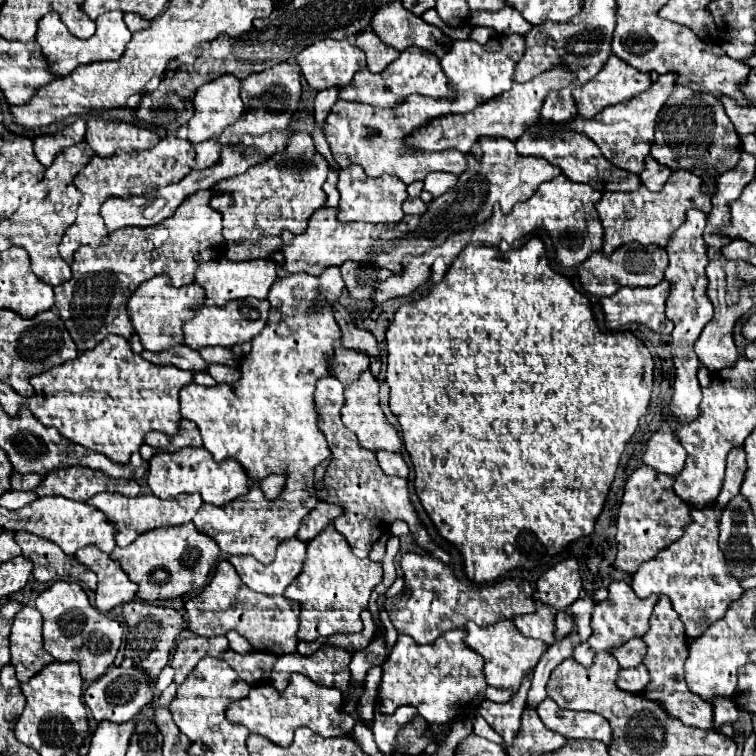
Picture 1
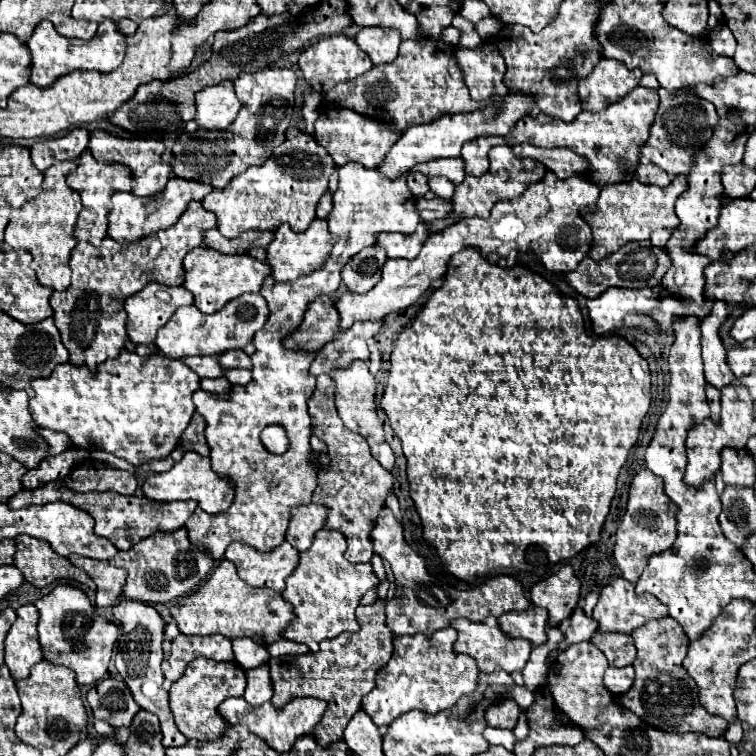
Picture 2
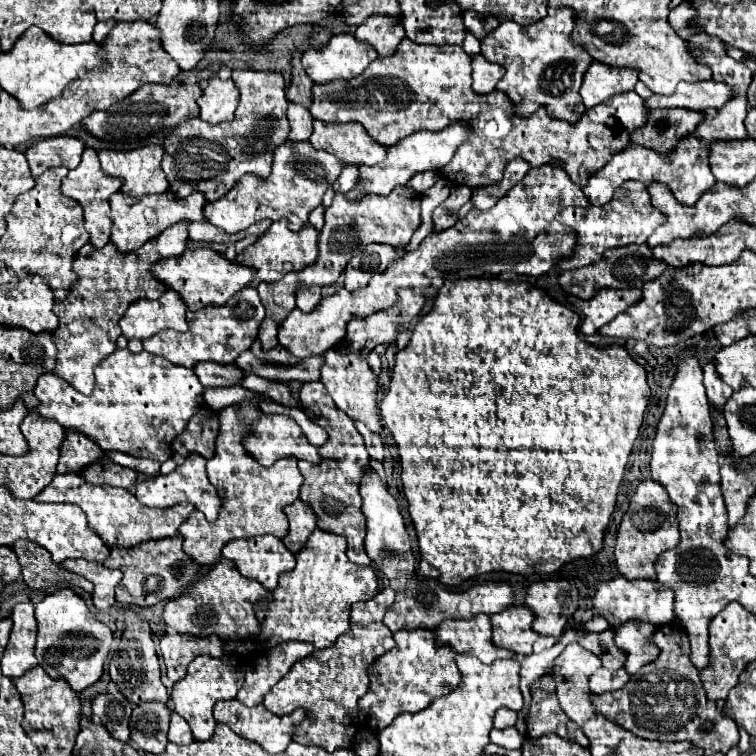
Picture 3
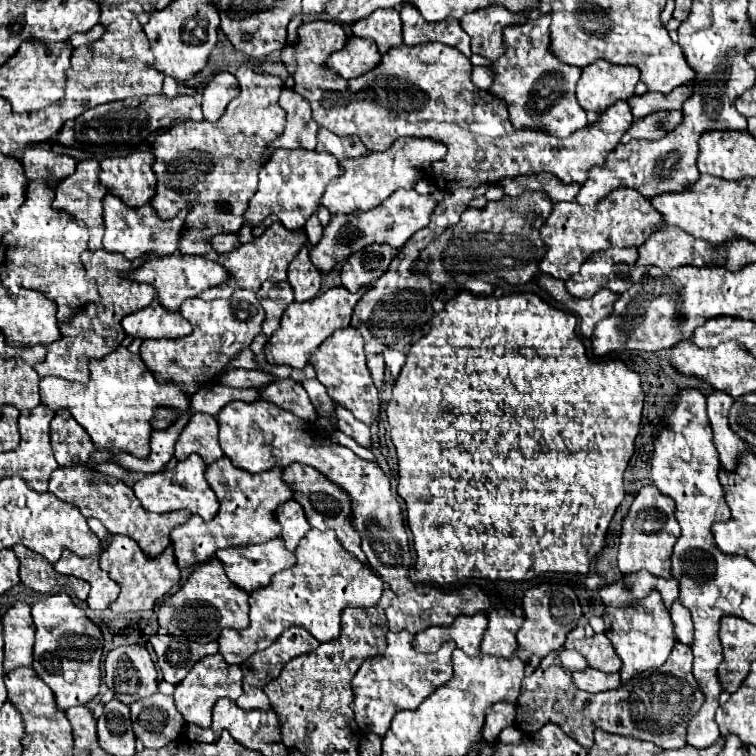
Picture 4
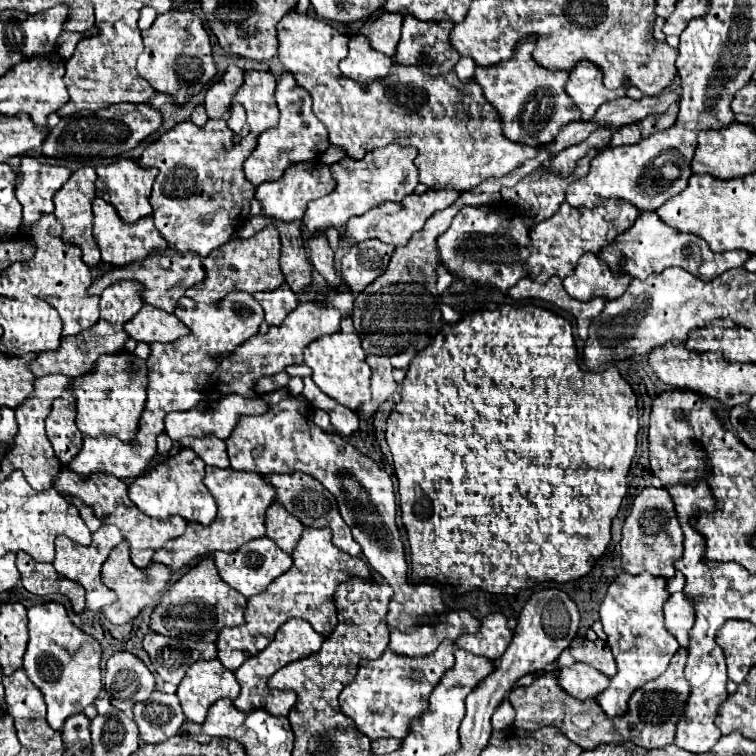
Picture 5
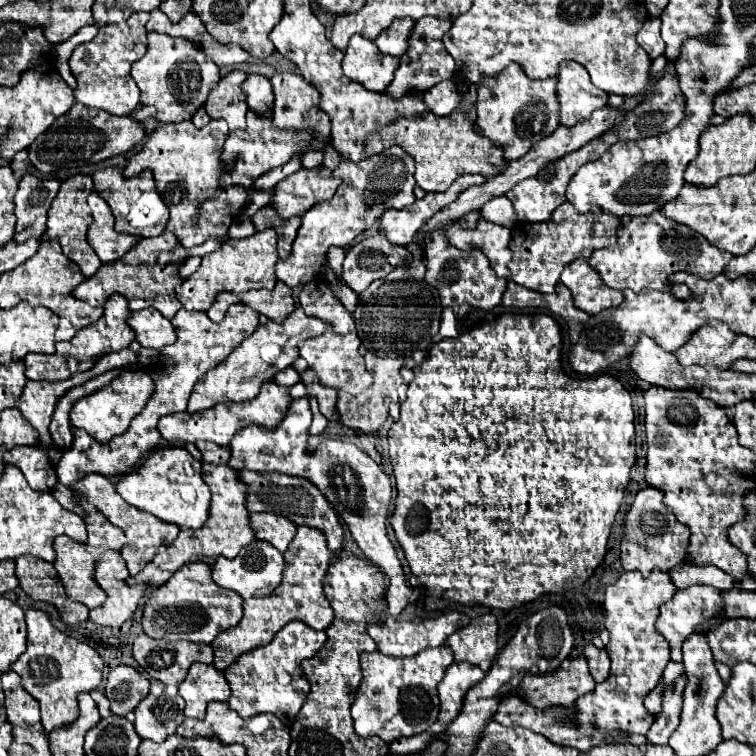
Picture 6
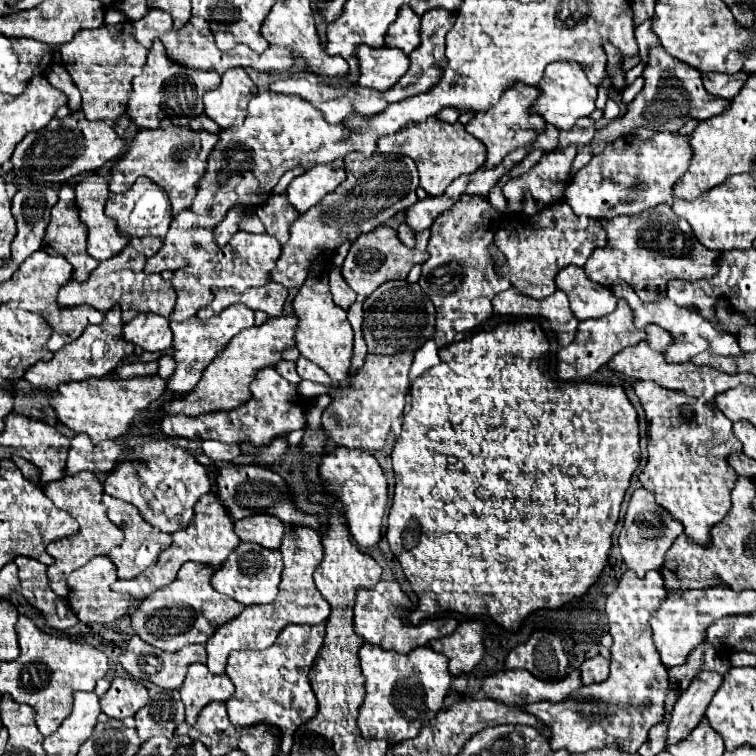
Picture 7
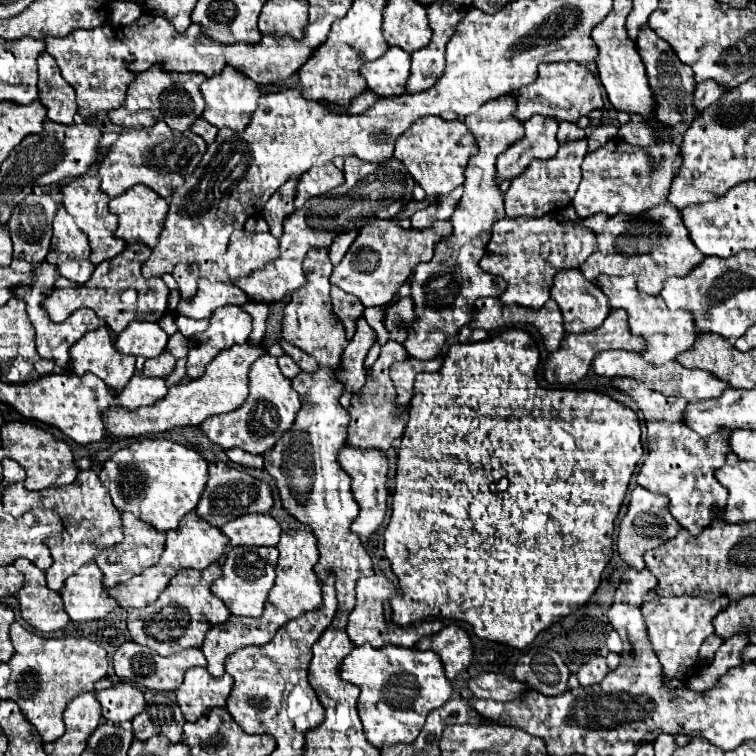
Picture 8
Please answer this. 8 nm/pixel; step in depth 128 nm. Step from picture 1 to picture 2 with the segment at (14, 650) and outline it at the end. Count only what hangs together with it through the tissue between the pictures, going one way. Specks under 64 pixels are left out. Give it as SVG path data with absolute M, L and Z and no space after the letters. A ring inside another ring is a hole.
M34 604L20 606L16 610L18 618L6 636L4 664L8 666L14 680L26 678L30 668L42 660L42 650L38 644L38 610Z

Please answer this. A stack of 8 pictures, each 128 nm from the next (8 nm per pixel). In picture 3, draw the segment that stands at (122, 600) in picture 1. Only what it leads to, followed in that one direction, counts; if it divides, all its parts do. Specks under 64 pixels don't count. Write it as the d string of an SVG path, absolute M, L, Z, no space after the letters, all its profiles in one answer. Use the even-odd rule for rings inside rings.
M64 560L62 566L74 574L84 576L94 584L92 602L98 610L108 610L114 606L114 588L122 580L120 570L108 570L100 562L88 562L88 560Z

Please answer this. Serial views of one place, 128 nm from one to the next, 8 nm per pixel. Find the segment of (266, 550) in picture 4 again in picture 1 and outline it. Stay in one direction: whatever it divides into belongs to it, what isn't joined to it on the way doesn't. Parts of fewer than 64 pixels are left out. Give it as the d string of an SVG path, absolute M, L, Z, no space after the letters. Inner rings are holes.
M290 538L280 544L272 564L260 564L254 556L228 556L226 560L236 568L242 582L254 592L282 594L302 572L304 556L306 542Z

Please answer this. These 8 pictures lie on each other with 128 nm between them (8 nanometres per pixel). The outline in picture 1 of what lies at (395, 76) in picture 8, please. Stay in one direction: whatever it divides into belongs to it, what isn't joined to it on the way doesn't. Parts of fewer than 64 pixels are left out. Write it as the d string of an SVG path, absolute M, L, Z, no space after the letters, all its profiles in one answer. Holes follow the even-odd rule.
M348 38L318 40L300 52L296 62L314 90L346 86L360 68L366 68L364 52Z

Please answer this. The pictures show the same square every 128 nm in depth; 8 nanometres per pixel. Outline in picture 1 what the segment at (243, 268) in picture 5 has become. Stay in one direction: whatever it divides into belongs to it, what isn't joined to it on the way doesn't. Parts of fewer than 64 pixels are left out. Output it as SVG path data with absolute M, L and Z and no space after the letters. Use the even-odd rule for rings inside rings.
M482 138L480 146L484 156L476 160L472 154L466 154L468 168L452 190L444 196L434 198L430 208L422 216L404 216L398 224L368 224L368 222L350 222L342 224L336 218L336 208L320 208L308 220L308 230L300 236L292 232L282 232L282 268L290 274L306 272L312 276L320 276L328 266L342 266L346 260L368 260L376 258L384 268L392 272L400 272L400 260L406 254L420 256L426 250L440 246L448 236L456 234L458 230L472 228L484 218L492 214L492 206L500 204L504 212L510 212L516 202L524 202L536 192L542 182L552 180L560 174L560 168L548 164L542 158L534 156L520 156L514 150L514 144L506 138Z

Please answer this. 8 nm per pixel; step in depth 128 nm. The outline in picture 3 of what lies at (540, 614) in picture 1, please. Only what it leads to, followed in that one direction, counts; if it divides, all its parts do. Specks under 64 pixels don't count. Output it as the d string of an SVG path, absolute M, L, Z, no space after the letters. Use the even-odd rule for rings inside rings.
M526 606L506 608L498 614L492 614L490 622L492 622L492 644L496 644L498 648L504 648L504 650L510 650L514 654L532 654L532 644L536 642L538 634L532 630L534 614L530 608L526 608Z

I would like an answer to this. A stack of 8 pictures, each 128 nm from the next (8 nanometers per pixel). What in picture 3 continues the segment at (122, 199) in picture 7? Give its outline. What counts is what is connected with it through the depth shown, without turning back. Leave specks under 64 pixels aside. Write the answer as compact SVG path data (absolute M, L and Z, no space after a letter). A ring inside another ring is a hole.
M150 144L130 152L114 152L100 150L98 152L102 170L108 176L120 178L120 192L130 196L146 196L146 194L162 194L168 190L168 180L160 168L164 150L162 146Z

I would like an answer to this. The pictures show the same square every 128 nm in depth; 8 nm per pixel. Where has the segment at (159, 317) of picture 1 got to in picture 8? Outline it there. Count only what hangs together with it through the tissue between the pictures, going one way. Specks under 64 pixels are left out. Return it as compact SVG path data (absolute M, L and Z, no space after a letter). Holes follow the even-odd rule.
M130 322L126 330L118 334L116 350L128 356L156 358L168 344L166 332L156 322Z

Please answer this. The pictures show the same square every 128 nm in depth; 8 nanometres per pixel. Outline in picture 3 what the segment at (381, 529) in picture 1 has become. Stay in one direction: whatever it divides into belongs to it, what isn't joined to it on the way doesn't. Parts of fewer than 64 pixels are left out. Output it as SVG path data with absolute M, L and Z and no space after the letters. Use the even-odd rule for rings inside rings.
M306 382L300 388L300 400L304 400L306 416L320 424L328 434L328 442L322 446L322 462L298 462L298 468L304 476L304 484L300 488L300 500L310 504L316 514L316 524L320 530L340 534L348 540L348 558L358 566L368 566L370 558L364 552L364 534L366 520L362 514L362 498L358 492L358 480L362 478L364 466L368 466L368 452L364 448L362 436L356 432L352 418L340 412L334 400L328 396L322 382Z

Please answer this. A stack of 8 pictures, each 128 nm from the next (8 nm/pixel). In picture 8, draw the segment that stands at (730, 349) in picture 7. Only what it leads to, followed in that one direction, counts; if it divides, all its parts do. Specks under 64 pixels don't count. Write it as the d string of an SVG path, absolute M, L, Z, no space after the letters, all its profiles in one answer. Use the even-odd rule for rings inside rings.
M598 276L596 286L608 296L608 304L612 310L622 308L628 312L628 326L634 336L642 336L646 340L646 348L640 352L644 360L650 364L666 364L668 360L674 360L680 352L688 350L698 334L694 330L694 318L686 310L668 310L662 296L648 296L636 288L636 276Z

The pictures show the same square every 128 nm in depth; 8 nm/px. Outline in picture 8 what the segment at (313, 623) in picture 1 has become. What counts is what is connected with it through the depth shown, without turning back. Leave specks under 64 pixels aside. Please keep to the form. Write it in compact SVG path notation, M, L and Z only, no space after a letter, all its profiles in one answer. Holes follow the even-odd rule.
M286 530L280 536L278 542L278 576L274 582L274 588L268 594L264 614L260 618L238 618L230 616L226 624L216 624L208 630L202 652L208 660L206 670L212 676L220 676L224 672L224 660L228 654L244 648L244 646L262 646L270 642L280 626L290 622L292 618L298 618L300 614L314 610L322 604L322 590L320 590L320 580L314 572L314 564L318 562L318 546L316 538L310 530Z

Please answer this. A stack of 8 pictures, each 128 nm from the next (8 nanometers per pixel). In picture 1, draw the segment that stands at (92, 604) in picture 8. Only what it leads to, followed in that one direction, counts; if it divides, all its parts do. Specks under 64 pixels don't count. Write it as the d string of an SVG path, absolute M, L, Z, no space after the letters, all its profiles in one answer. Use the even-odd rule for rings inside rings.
M192 522L144 532L130 546L116 546L116 550L112 552L112 560L120 562L128 578L132 578L138 584L136 598L144 602L172 600L188 594L190 590L200 592L208 584L208 576L218 556L220 550L216 542L206 534L198 532Z

